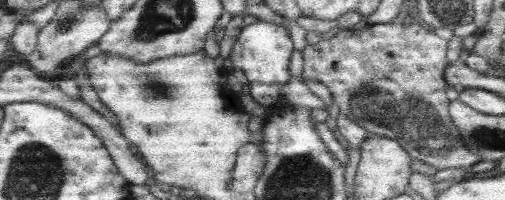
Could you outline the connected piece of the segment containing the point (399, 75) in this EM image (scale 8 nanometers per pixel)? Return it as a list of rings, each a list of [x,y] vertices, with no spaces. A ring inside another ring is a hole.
[[[387,22],[386,24],[362,24],[359,27],[348,29],[339,32],[335,37],[327,40],[321,40],[314,45],[308,45],[303,53],[305,54],[305,71],[303,72],[302,79],[306,80],[320,80],[326,86],[331,88],[333,95],[335,96],[335,102],[341,110],[341,115],[346,116],[350,121],[358,124],[358,126],[364,128],[372,134],[384,135],[386,138],[395,139],[407,151],[413,160],[420,160],[428,166],[434,166],[437,170],[446,170],[446,168],[467,168],[472,167],[474,164],[479,162],[481,158],[472,154],[462,142],[458,130],[454,127],[452,120],[449,115],[449,104],[451,101],[446,97],[446,79],[445,79],[445,68],[449,65],[446,58],[448,41],[442,39],[430,31],[423,24],[412,23],[408,26],[404,25],[404,22]]]

